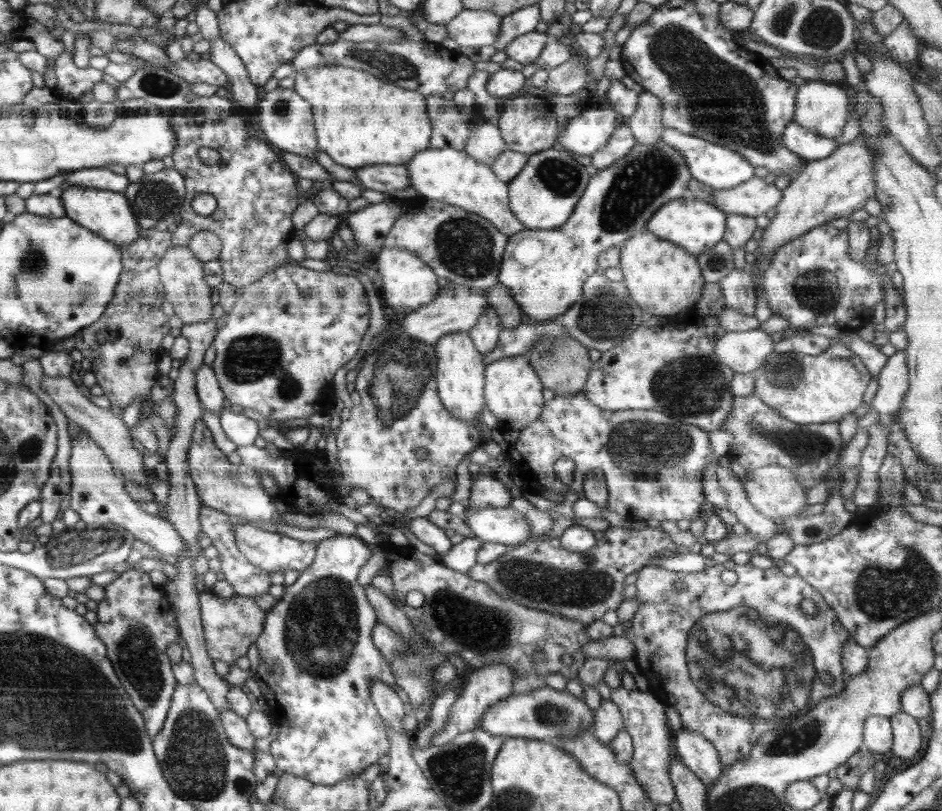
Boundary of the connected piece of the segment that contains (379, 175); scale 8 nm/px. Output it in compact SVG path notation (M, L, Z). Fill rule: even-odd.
M373 164L355 169L364 188L390 195L396 189L410 187L410 176L405 165Z

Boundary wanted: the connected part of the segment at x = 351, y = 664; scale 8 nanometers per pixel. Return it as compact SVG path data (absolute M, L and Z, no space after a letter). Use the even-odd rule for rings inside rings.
M340 533L324 539L319 542L317 547L317 554L312 564L307 569L302 571L302 574L298 576L298 579L292 585L285 585L284 595L280 600L271 608L267 610L266 618L264 619L264 626L260 635L256 639L256 648L258 648L259 660L258 668L252 672L252 677L256 680L255 691L261 694L265 698L266 705L272 713L273 721L279 725L278 735L274 738L274 741L270 745L270 754L274 758L274 763L279 772L287 773L288 775L298 776L299 778L308 780L313 784L338 784L342 780L347 780L350 777L356 777L363 775L366 767L371 764L378 764L378 760L381 757L386 756L389 752L390 744L388 739L388 733L386 733L386 726L383 723L383 719L379 715L377 708L372 702L370 696L370 683L374 680L382 680L390 686L390 690L396 692L402 702L408 705L409 698L396 684L396 678L392 674L392 668L388 664L388 660L384 658L384 654L374 646L372 640L373 628L377 625L377 614L375 608L368 602L366 598L365 589L358 583L358 574L360 574L360 568L372 558L372 548L364 543L360 537ZM270 661L276 661L278 663L278 672L270 672L267 664Z

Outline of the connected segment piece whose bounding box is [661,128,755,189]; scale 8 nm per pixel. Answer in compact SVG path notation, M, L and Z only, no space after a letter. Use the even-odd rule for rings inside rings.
M668 128L662 132L661 139L670 148L678 150L684 156L692 178L711 186L713 189L734 188L755 176L755 167L748 160L744 159L742 155L730 150L728 147Z

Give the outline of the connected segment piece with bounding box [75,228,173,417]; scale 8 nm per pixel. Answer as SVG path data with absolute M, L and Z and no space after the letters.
M155 228L141 230L140 239L134 243L119 244L123 273L115 297L103 317L91 327L84 328L80 337L75 338L76 349L90 360L90 371L104 391L102 402L118 417L140 396L146 399L141 411L156 408L150 392L160 378L156 364L163 354L160 349L162 339L171 331L169 318L163 312L165 291L157 266L172 245L171 232Z

